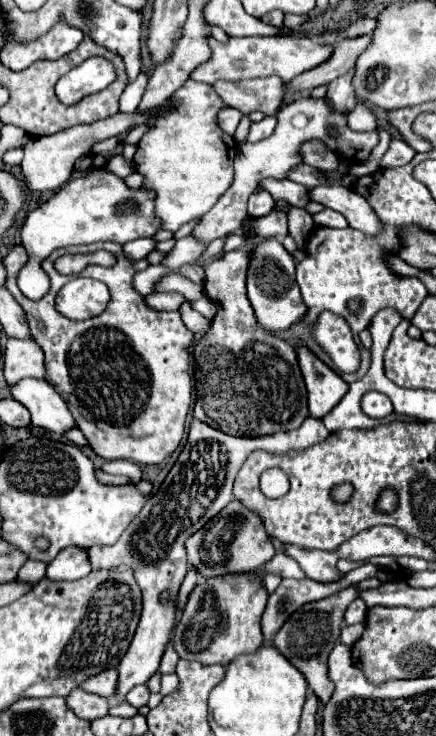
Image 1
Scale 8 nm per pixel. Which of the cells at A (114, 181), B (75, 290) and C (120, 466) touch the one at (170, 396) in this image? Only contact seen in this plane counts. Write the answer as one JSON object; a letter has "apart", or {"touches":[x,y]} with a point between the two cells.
{"A":{"touches":[81,244]},"B":{"touches":[88,318]},"C":{"touches":[123,459]}}

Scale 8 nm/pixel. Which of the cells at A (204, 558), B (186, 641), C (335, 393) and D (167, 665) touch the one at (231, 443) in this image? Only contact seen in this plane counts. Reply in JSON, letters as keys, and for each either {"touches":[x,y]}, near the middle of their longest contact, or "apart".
{"A":{"touches":[198,530]},"B":{"touches":[172,632]},"C":{"touches":[314,417]},"D":{"touches":[162,656]}}

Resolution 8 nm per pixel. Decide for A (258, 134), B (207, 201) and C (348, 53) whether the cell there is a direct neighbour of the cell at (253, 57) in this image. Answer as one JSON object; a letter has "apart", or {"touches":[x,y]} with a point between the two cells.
{"A":"apart","B":{"touches":[201,81]},"C":{"touches":[313,67]}}

